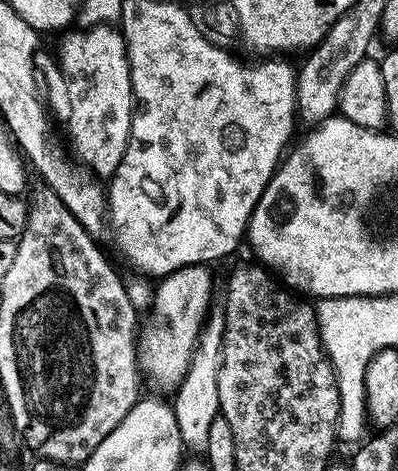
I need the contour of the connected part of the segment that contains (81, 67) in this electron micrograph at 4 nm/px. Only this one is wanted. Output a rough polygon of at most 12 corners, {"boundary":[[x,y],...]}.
{"boundary":[[120,27],[66,31],[67,148],[112,178],[135,107]]}

